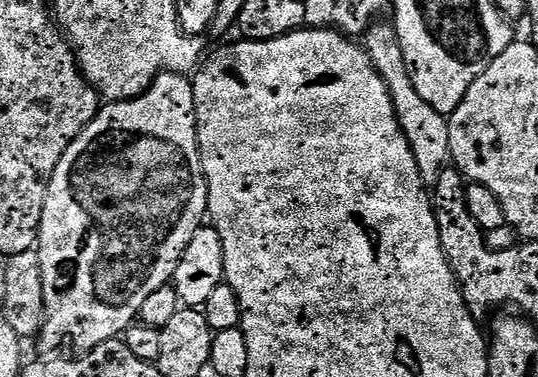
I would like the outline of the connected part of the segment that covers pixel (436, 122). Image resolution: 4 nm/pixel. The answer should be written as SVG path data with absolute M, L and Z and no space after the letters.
M380 18L369 24L367 32L362 36L362 47L372 57L372 64L390 90L400 129L406 134L414 150L414 158L418 162L418 170L422 174L424 183L429 186L435 185L440 172L445 169L452 155L446 117L438 114L438 110L434 110L434 106L430 106L430 102L426 102L414 88L410 70L406 66L406 58L402 58L402 46L398 42L395 23L388 21L387 24L384 18Z

